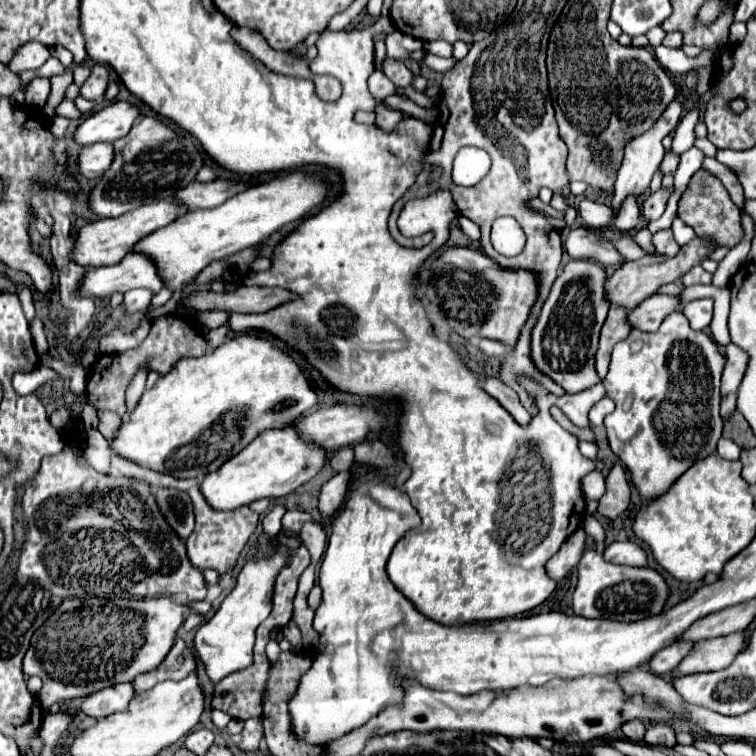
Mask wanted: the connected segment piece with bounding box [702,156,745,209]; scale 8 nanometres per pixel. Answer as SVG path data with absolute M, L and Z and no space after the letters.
M705 156L702 168L722 182L733 202L741 209L745 202L744 191L736 175L714 157Z

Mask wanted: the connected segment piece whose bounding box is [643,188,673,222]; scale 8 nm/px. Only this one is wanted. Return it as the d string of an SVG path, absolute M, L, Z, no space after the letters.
M673 188L671 190L659 190L659 192L655 192L655 194L651 194L645 202L643 202L643 216L645 216L645 220L657 220L657 218L661 218L661 214L663 214L663 210L665 210L665 204L667 204L667 200L669 200L669 196L671 196L671 192L673 192Z

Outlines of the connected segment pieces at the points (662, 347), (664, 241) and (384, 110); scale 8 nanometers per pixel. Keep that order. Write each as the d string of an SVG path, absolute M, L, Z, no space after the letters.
M683 312L669 314L657 332L631 332L615 346L603 384L607 388L607 396L617 404L617 408L611 416L607 416L605 428L613 454L629 468L631 480L643 500L661 496L677 480L677 476L695 464L695 460L715 452L717 440L723 432L723 420L719 416L723 360L725 356L719 352L719 346L711 340L711 336L691 330Z
M661 230L661 232L657 232L651 242L653 242L653 246L655 246L655 252L657 252L657 254L663 254L663 256L667 256L667 258L677 256L679 250L681 250L681 246L675 242L671 230Z
M377 102L375 114L377 114L377 126L379 128L383 128L385 132L395 128L395 118L399 118L399 112L397 110L389 110L383 102Z

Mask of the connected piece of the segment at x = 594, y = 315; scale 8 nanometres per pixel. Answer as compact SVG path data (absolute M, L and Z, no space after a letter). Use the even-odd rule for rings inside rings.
M571 260L563 274L553 282L541 314L531 330L531 360L539 372L547 374L567 394L581 392L599 382L595 372L595 352L599 330L607 318L607 304L603 304L605 270L591 260ZM585 294L593 304L585 304Z

